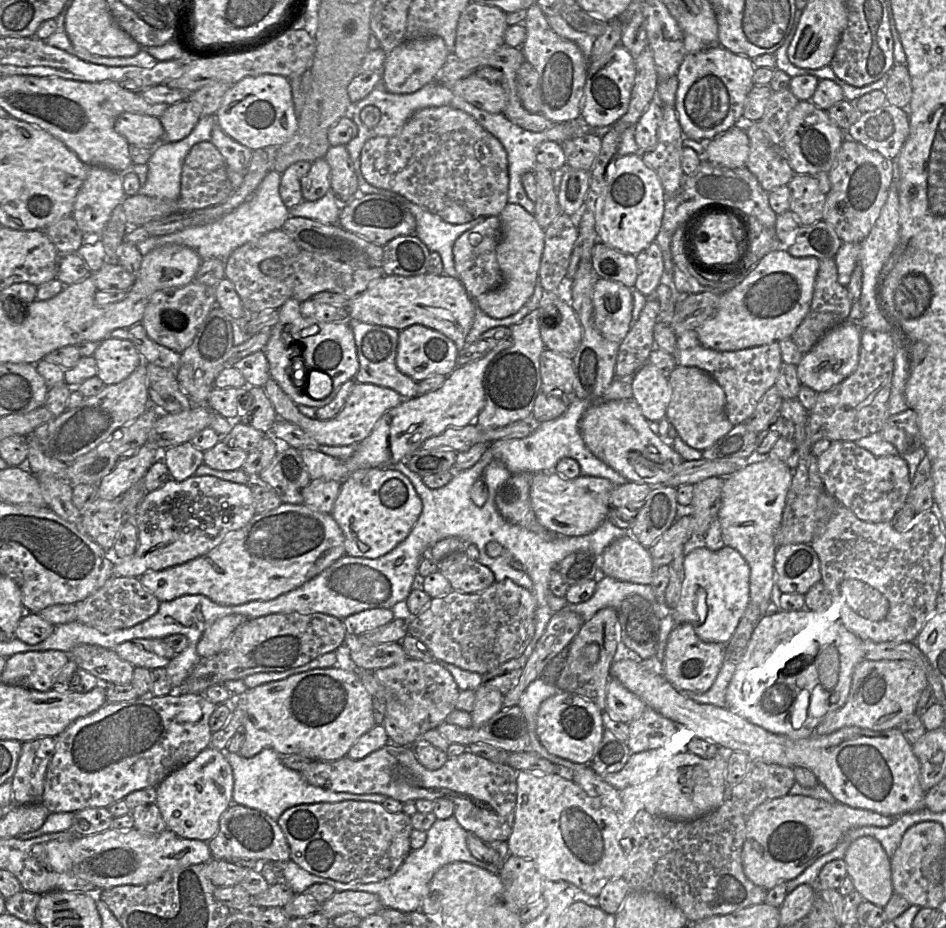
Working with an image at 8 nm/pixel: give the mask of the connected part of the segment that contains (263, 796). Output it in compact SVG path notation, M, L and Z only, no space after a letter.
M265 748L251 758L244 758L238 753L227 750L221 751L230 764L234 787L232 804L239 804L251 809L259 810L277 821L281 814L299 804L314 804L320 802L335 803L345 800L367 801L382 804L388 797L381 794L353 794L333 792L307 783L300 772L287 768L281 761L281 756L270 748Z

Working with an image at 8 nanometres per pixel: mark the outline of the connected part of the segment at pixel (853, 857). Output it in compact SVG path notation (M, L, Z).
M870 836L856 839L843 860L855 890L865 901L884 908L894 891L890 858L879 841Z

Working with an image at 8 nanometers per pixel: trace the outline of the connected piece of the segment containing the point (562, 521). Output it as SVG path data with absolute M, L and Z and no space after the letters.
M556 471L537 472L530 485L530 502L542 526L562 536L581 536L594 531L606 519L609 497L615 486L601 477L581 475L570 479Z

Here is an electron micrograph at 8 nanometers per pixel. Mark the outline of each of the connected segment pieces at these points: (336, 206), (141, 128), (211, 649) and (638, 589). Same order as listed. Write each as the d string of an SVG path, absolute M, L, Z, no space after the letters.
M330 189L320 199L315 201L302 200L289 211L290 216L309 218L324 224L338 224L342 206Z
M124 112L114 124L115 131L131 146L154 148L164 140L164 129L158 117Z
M231 614L217 619L202 634L197 644L201 658L217 654L232 632L248 619L241 614Z
M600 576L596 592L589 601L577 605L568 604L566 609L579 614L587 622L604 608L613 608L618 611L626 599L640 596L647 602L656 617L661 619L662 616L667 615L667 607L652 596L651 590L653 586L622 582L607 576Z

